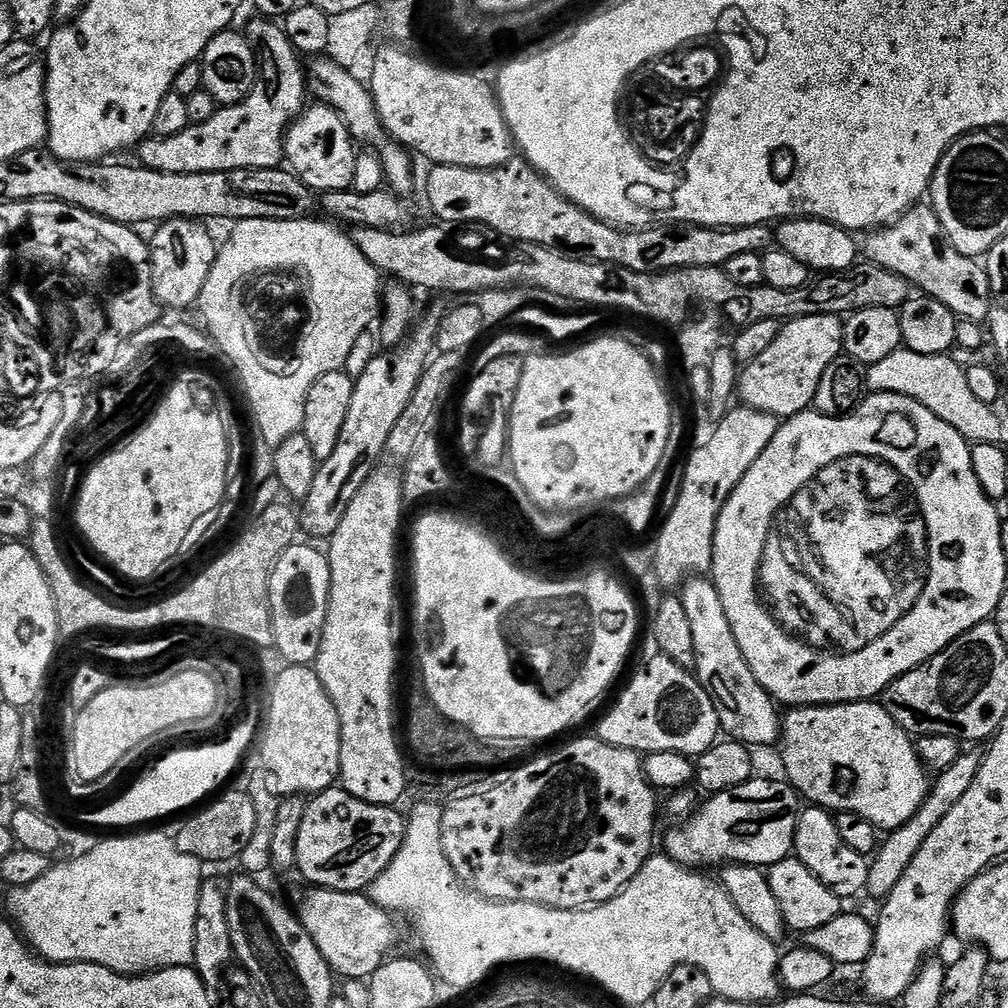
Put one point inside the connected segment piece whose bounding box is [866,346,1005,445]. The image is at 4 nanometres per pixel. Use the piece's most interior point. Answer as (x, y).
(937, 382)

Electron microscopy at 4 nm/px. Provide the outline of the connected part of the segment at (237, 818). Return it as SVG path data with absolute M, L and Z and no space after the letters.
M244 791L228 792L225 796L219 796L196 810L201 812L193 811L193 816L181 826L180 833L175 833L178 850L182 850L182 854L190 854L197 862L204 863L205 860L208 864L220 864L223 860L234 859L235 856L236 859L243 857L250 838L254 838L258 814L254 810L251 795Z

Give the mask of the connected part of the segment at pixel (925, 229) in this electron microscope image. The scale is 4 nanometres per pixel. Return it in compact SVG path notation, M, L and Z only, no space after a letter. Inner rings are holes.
M921 202L908 209L899 220L895 221L891 226L885 226L879 230L872 230L863 237L862 252L864 252L871 263L882 266L886 270L890 270L894 274L898 274L902 278L906 278L906 282L923 295L934 298L938 302L942 302L942 306L946 306L958 318L973 320L983 325L988 319L988 312L994 307L994 297L992 287L988 281L988 270L983 263L977 262L971 256L964 256L952 245L948 240L947 234L944 232L942 222L938 218L938 214L927 203Z

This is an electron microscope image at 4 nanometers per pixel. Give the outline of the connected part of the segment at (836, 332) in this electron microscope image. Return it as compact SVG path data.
M814 314L810 318L789 320L763 354L743 365L738 385L739 399L744 399L741 400L743 407L762 410L777 418L807 412L815 405L818 382L822 382L822 374L826 374L826 366L843 352L844 320L841 317Z

